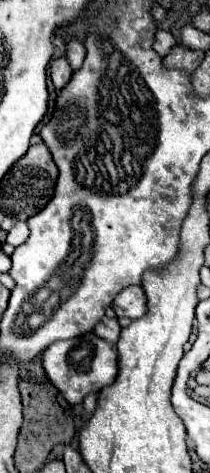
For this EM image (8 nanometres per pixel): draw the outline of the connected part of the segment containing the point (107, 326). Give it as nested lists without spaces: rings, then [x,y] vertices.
[[[103,317],[103,319],[97,323],[97,327],[95,327],[95,335],[97,335],[97,337],[103,337],[103,341],[107,341],[107,343],[111,343],[111,345],[117,345],[119,333],[121,333],[121,327],[119,327],[117,319]]]

